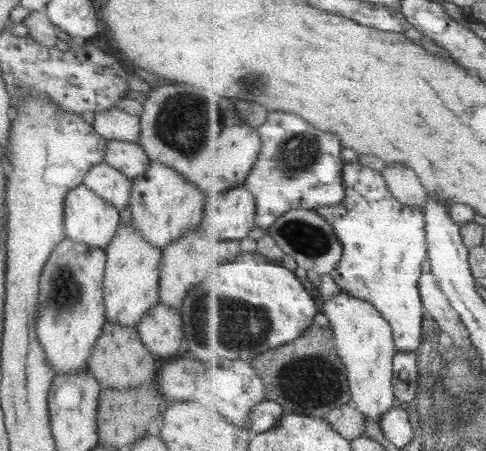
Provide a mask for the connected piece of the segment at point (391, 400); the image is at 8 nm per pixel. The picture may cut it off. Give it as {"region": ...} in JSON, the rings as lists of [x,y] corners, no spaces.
{"region":[[[343,292],[324,300],[322,314],[335,332],[340,359],[344,360],[344,366],[348,369],[353,396],[351,404],[369,420],[380,423],[383,420],[381,417],[397,405],[393,360],[398,350],[392,326],[374,305],[359,297],[352,297],[350,293]]]}

